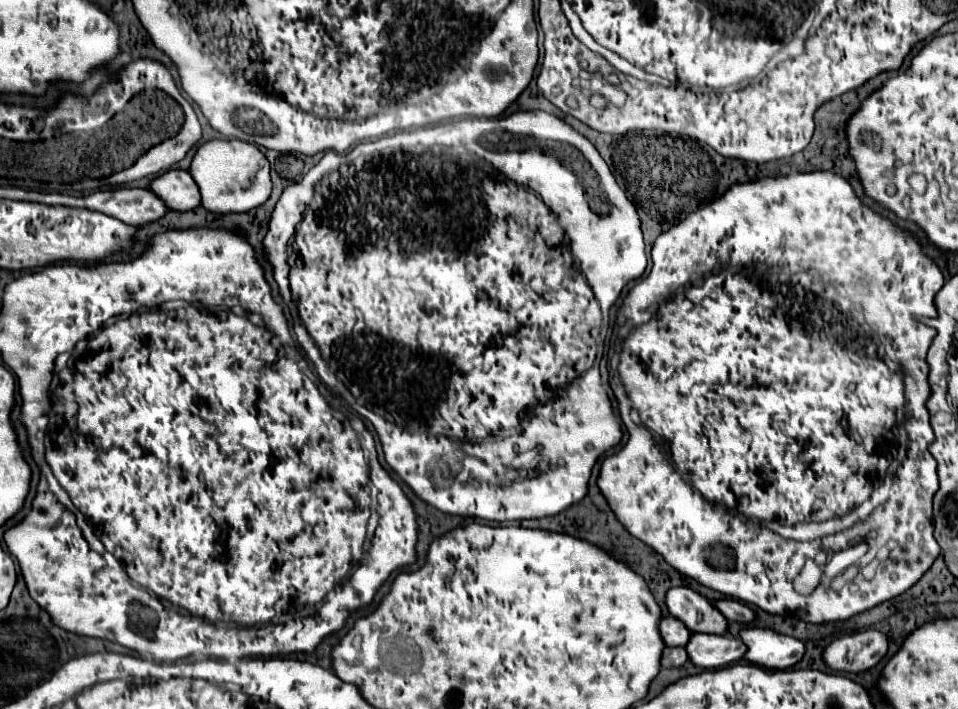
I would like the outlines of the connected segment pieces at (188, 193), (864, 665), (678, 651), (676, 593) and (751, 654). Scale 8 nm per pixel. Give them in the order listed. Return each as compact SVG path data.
M172 169L156 177L150 189L168 205L168 209L190 211L200 205L200 189L190 171Z
M864 631L832 641L824 651L824 661L836 671L858 673L878 665L888 653L888 637L880 631Z
M666 647L664 649L662 667L682 667L686 661L688 661L688 655L686 655L686 649L684 647L676 647L676 649Z
M674 587L666 595L670 615L684 621L692 631L728 633L728 619L714 607L710 599L690 587Z
M744 629L740 633L740 639L748 647L744 659L766 669L788 669L796 665L806 653L806 645L800 639L780 635L772 629Z

